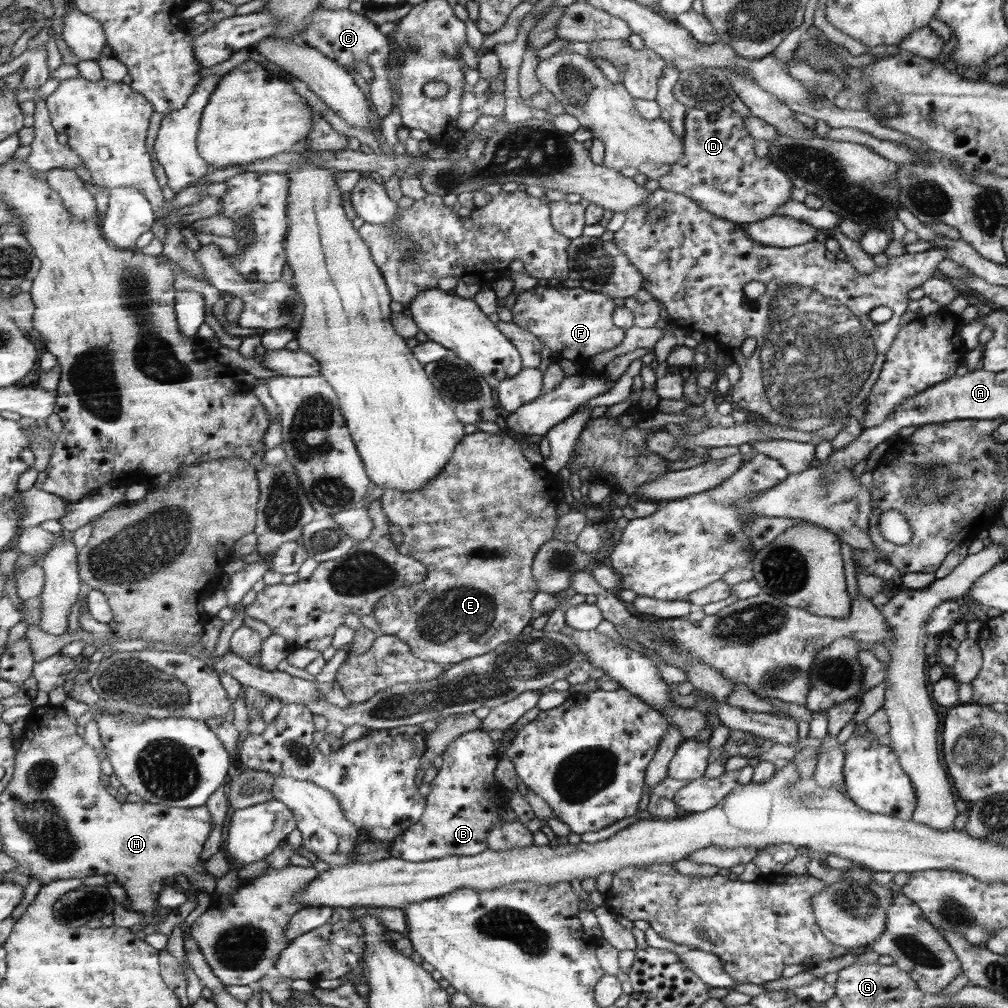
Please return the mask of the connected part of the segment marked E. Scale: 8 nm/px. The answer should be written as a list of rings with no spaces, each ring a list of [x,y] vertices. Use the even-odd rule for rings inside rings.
[[[476,431],[468,434],[457,445],[455,454],[451,457],[451,462],[443,472],[430,481],[427,486],[417,488],[415,492],[403,492],[403,490],[386,489],[381,496],[383,509],[391,524],[391,537],[397,546],[397,549],[405,555],[423,562],[427,567],[427,577],[418,584],[408,584],[391,590],[384,595],[376,604],[372,615],[378,622],[380,634],[391,635],[402,639],[403,642],[412,648],[414,656],[420,660],[439,663],[442,666],[447,664],[459,665],[460,662],[467,661],[475,657],[490,653],[504,642],[509,642],[518,636],[530,622],[532,622],[532,607],[536,593],[539,592],[538,583],[533,577],[532,563],[535,554],[540,547],[552,539],[554,529],[556,528],[556,508],[558,508],[558,492],[562,490],[562,482],[556,480],[555,474],[542,468],[540,463],[530,464],[526,456],[522,454],[520,445],[516,440],[509,436],[500,436],[500,434],[490,434],[483,431]]]

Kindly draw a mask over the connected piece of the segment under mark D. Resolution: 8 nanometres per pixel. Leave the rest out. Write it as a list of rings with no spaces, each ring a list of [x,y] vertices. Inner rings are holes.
[[[725,106],[709,113],[701,108],[689,108],[685,126],[684,157],[658,180],[659,189],[687,195],[710,214],[742,225],[782,215],[780,209],[791,198],[791,178],[770,158],[758,158],[754,154],[753,136],[736,110]]]

